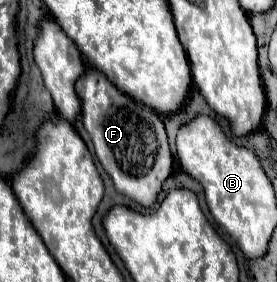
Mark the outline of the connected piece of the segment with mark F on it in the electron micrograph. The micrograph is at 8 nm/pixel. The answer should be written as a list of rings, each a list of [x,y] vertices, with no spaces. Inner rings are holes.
[[[89,68],[79,78],[77,94],[83,106],[83,126],[91,134],[95,154],[105,172],[111,176],[115,190],[145,208],[153,206],[157,194],[161,192],[161,184],[173,170],[173,156],[169,150],[167,134],[157,112],[119,92],[95,68]]]

